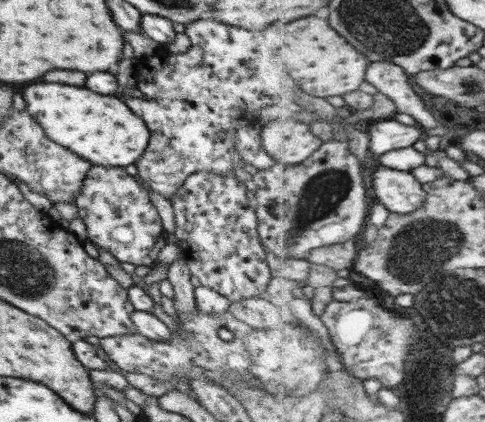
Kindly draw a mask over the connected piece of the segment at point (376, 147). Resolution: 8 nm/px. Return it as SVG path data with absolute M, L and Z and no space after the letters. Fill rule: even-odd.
M394 118L378 120L367 129L370 136L370 150L379 158L391 150L409 148L417 140L425 137L424 131L425 129L418 124L408 126L397 122Z

